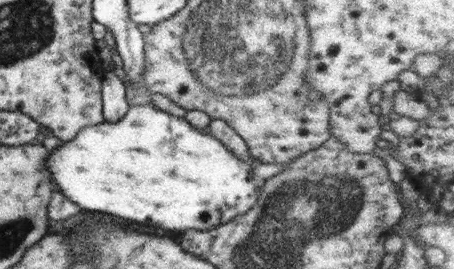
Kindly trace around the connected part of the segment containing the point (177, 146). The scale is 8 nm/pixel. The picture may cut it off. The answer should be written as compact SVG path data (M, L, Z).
M129 104L129 109L121 120L115 123L104 121L94 126L85 127L71 141L65 141L59 149L50 151L46 165L48 170L51 171L51 179L53 179L52 182L55 187L73 203L81 205L83 211L97 211L97 213L107 213L107 215L115 215L115 217L121 217L121 219L137 221L137 223L151 223L157 229L161 227L165 233L187 230L207 231L235 219L238 215L244 214L253 207L265 182L255 181L252 176L252 165L247 160L240 160L228 150L228 147L225 147L221 141L215 139L210 133L191 127L184 118L173 117L173 115L169 115L169 113L159 109L154 104Z

